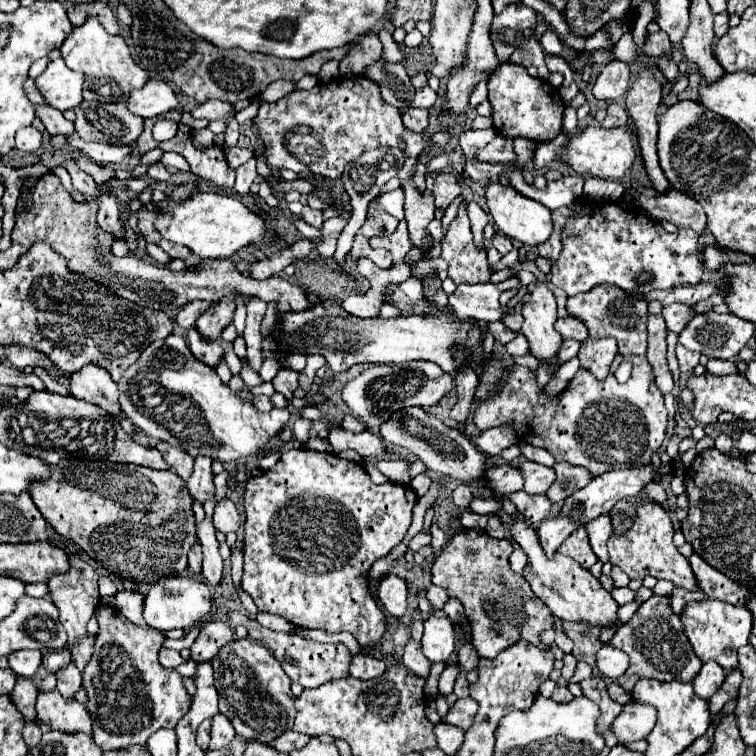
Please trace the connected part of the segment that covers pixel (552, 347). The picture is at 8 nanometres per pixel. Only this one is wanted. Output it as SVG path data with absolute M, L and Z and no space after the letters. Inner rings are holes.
M530 282L528 284L528 294L530 298L522 302L522 316L524 316L524 322L522 322L522 334L528 338L530 342L530 352L536 356L536 358L542 358L544 362L548 364L554 364L554 368L558 368L556 364L556 352L562 344L562 336L554 330L554 322L558 320L558 314L556 314L556 300L554 300L554 294L550 290L550 286L546 282Z

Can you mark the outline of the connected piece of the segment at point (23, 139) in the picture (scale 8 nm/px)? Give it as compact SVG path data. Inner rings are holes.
M32 126L16 132L16 148L22 152L34 152L42 146L42 134Z

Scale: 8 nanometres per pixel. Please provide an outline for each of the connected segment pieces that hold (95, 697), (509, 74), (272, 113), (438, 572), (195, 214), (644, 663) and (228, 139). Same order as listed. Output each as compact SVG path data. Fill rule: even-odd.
M104 604L96 608L96 620L98 620L98 634L94 642L94 654L82 674L82 688L86 690L88 696L86 710L90 712L94 724L92 738L102 750L122 750L134 744L146 744L150 734L154 734L156 730L174 728L176 722L182 718L182 714L186 714L190 708L190 696L182 686L182 676L176 670L164 668L158 662L158 650L166 636L158 630L146 630L142 626L132 624L124 614Z
M504 62L488 76L488 100L494 108L494 128L500 136L506 138L528 138L532 142L548 142L556 138L562 130L564 102L558 92L550 90L550 84L540 78L528 76L524 66Z
M364 76L336 78L324 82L324 88L316 86L314 90L292 92L274 104L260 102L260 112L254 122L258 124L260 136L266 144L264 156L270 168L288 168L292 172L310 168L314 174L324 178L340 178L344 166L364 150L396 146L400 136L404 136L406 154L414 158L432 144L430 136L406 130L400 114L382 102L378 84Z
M460 530L456 532L442 552L436 556L432 566L432 584L440 586L448 592L450 598L458 598L464 604L464 614L472 628L472 646L476 648L480 658L494 658L508 646L516 644L518 640L528 640L546 648L540 642L540 632L548 630L554 620L552 612L542 604L526 580L512 572L508 566L508 556L512 554L510 540L496 540L488 536L484 530ZM476 550L476 554L472 554ZM486 598L496 600L496 614L498 614L498 630L494 632L492 620L484 614L482 602Z
M146 188L144 192L138 194L138 200L144 206L152 204L154 212L158 212L158 218L154 220L154 228L166 240L190 248L190 252L202 260L206 260L206 258L230 258L236 250L242 250L252 242L258 244L266 234L264 220L260 216L256 216L254 212L250 212L234 196L204 192L204 194L194 194L192 198L184 200L184 202L170 202L170 198L154 202L150 190Z
M652 596L650 600L646 600L634 612L634 616L620 628L620 632L614 634L612 644L614 648L620 648L630 656L630 666L626 674L614 680L626 692L632 692L634 684L642 678L652 678L660 682L670 682L670 680L692 682L692 678L698 674L698 668L702 666L698 656L694 656L692 644L684 636L680 618L670 608L668 596Z
M232 120L230 126L228 126L228 130L226 130L226 134L224 134L225 145L229 147L236 146L239 136L239 125L236 124L236 120Z

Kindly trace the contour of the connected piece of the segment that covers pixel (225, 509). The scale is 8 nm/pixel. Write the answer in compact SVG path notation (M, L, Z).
M224 500L214 508L214 528L218 532L238 532L240 530L240 512L232 500Z

